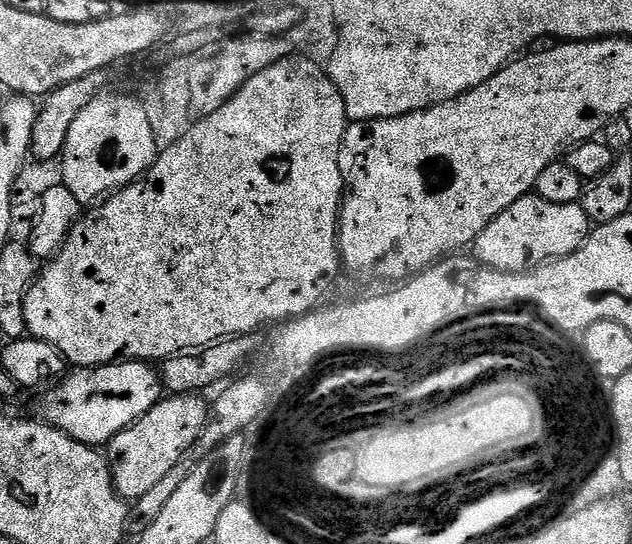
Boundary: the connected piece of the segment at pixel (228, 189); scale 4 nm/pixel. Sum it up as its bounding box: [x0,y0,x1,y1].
[25,56,349,368]

